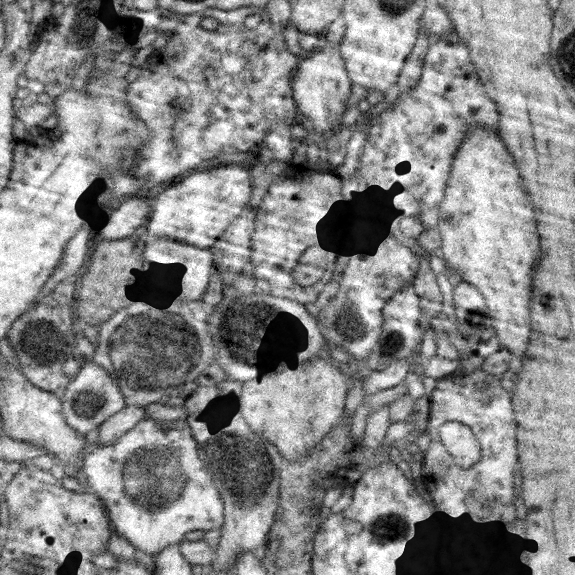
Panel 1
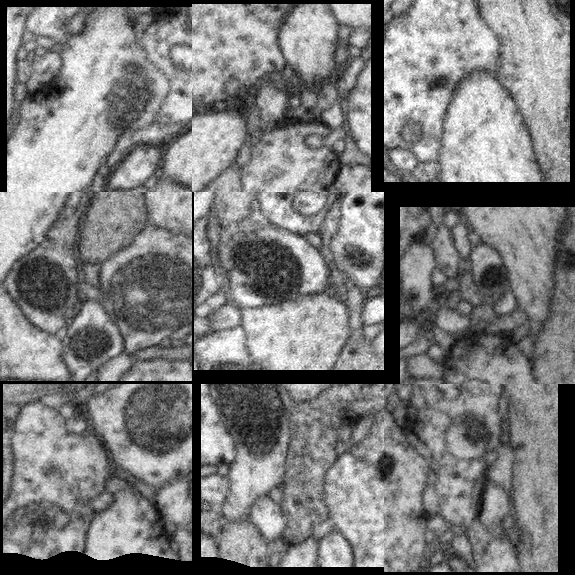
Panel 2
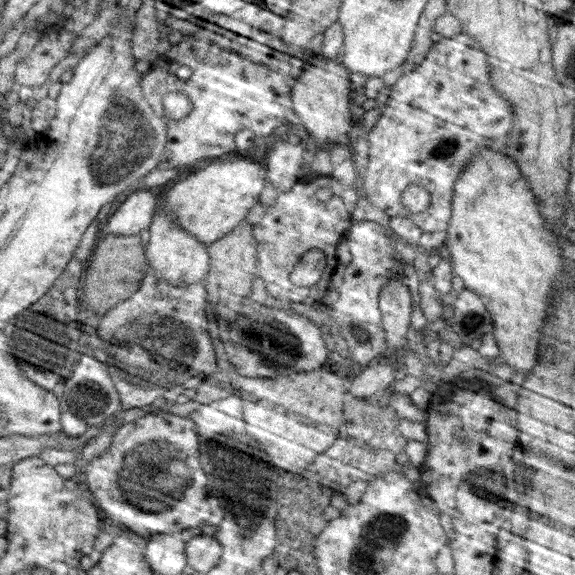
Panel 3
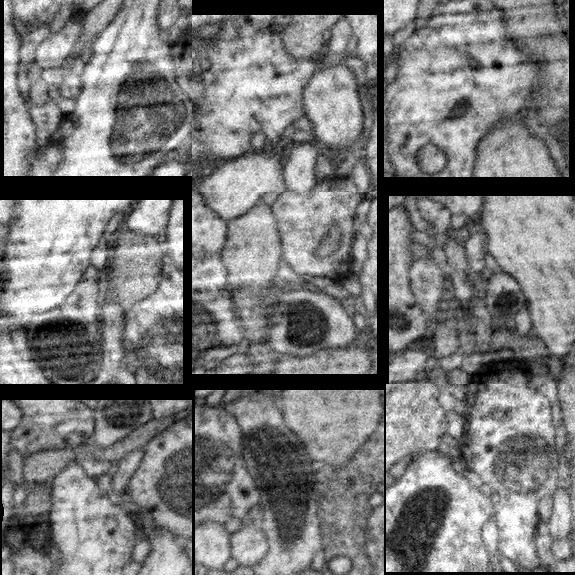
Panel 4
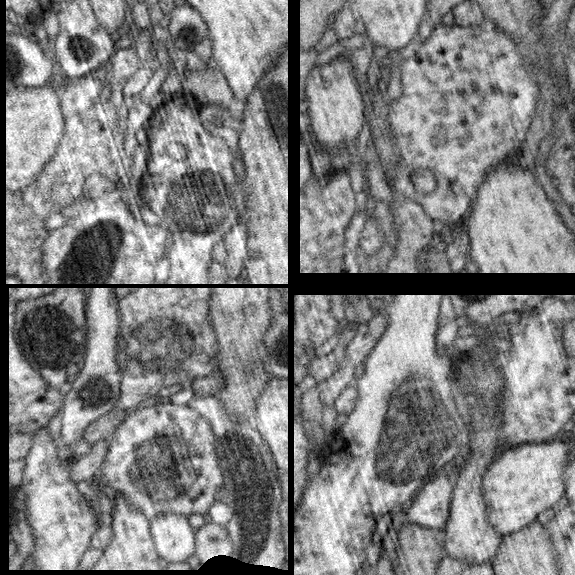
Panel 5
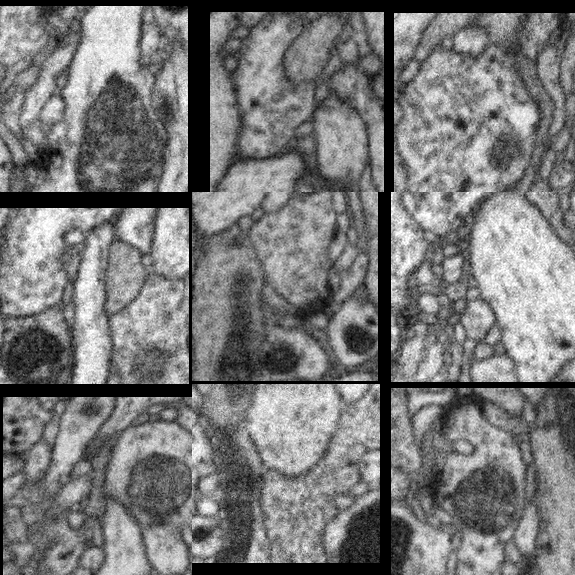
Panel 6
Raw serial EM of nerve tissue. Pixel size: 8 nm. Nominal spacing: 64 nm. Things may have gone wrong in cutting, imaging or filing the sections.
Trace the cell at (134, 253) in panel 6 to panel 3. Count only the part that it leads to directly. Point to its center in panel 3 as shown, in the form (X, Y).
(119, 268)

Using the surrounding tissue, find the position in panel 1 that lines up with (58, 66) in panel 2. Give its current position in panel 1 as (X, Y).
(51, 114)

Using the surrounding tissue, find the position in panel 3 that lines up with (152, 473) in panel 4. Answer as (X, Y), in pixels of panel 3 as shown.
(113, 464)

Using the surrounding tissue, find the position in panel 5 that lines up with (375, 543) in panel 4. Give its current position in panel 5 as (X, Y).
(48, 264)

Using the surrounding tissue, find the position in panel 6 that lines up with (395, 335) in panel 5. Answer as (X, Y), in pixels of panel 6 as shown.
(97, 46)

